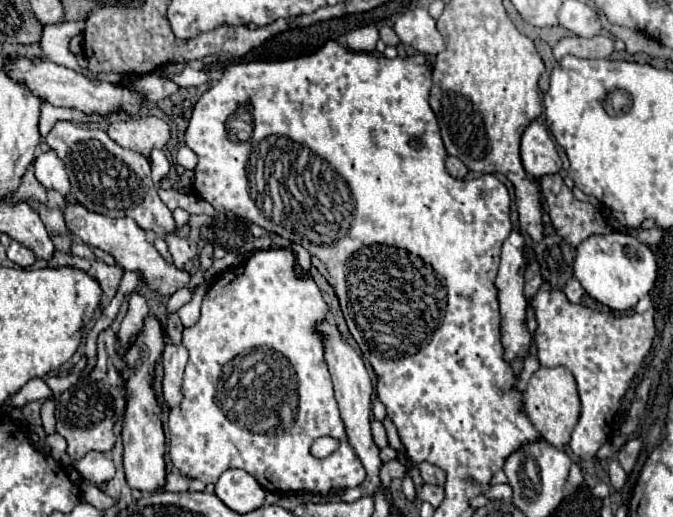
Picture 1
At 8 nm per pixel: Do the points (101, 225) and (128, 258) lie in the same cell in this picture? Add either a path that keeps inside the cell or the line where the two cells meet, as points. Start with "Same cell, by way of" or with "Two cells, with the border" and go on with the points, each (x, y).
Same cell, by way of (122, 238)

